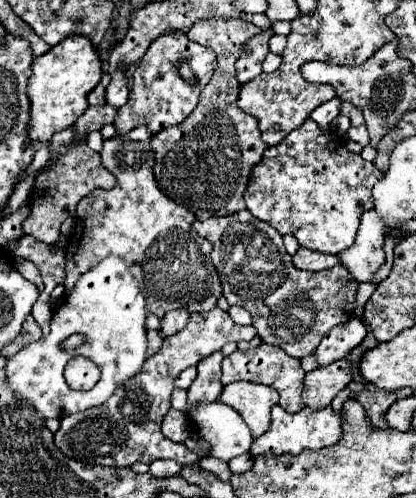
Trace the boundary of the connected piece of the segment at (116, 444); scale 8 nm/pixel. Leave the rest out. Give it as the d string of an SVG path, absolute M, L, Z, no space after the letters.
M213 307L211 311L193 313L189 319L189 325L181 329L179 333L167 337L163 341L163 347L145 361L139 375L123 383L107 403L101 407L91 407L83 413L67 415L61 419L61 427L55 433L55 445L71 459L77 459L87 465L105 465L105 467L129 467L135 461L151 463L155 460L175 459L181 466L199 465L207 471L213 471L217 479L231 479L231 469L223 461L215 461L213 457L201 459L195 452L187 448L184 443L173 443L161 433L161 419L171 409L171 393L173 383L177 375L197 365L201 359L209 357L211 353L219 351L229 341L251 341L257 335L253 325L237 325L229 313L221 311L219 307Z

